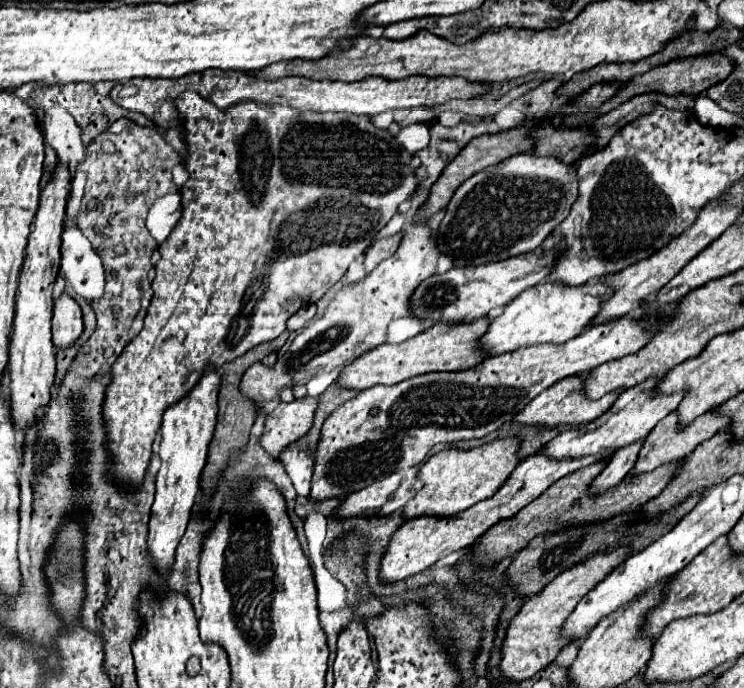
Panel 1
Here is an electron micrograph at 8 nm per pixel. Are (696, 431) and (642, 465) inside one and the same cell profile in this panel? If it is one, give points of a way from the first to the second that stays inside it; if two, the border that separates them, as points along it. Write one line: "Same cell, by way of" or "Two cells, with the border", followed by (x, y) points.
Same cell, by way of (664, 448)

